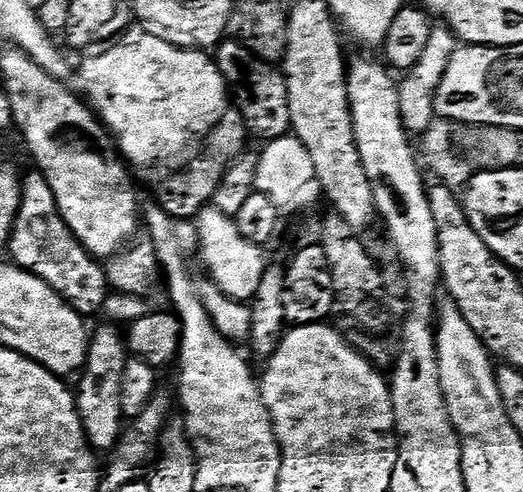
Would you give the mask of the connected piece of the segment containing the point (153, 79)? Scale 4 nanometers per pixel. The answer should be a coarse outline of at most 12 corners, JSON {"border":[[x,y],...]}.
{"border":[[132,27],[78,65],[119,156],[192,219],[246,126],[205,50]]}

